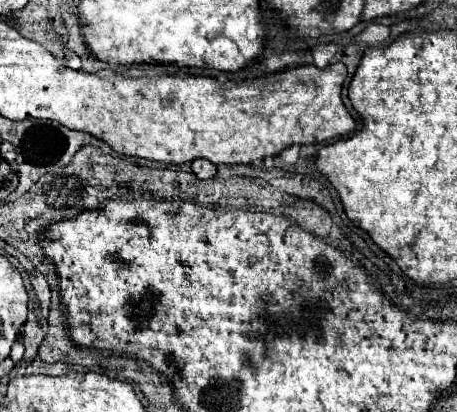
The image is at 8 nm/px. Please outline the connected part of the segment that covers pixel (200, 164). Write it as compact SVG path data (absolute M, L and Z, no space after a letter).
M197 159L191 163L191 171L199 177L199 179L209 179L209 177L215 177L217 175L217 167L207 161L207 159Z

